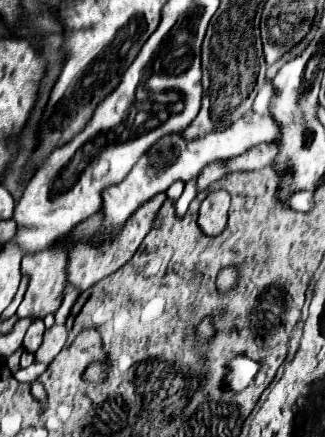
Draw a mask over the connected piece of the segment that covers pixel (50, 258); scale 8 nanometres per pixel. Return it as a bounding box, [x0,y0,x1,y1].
[16,246,66,318]

